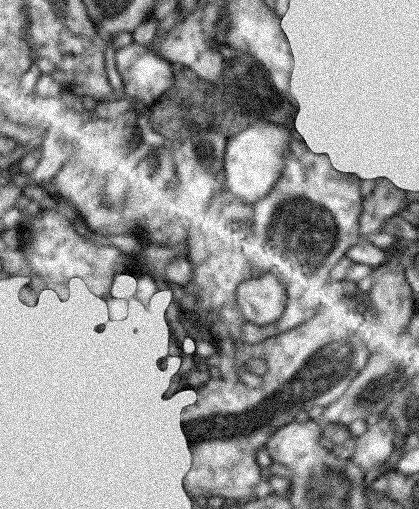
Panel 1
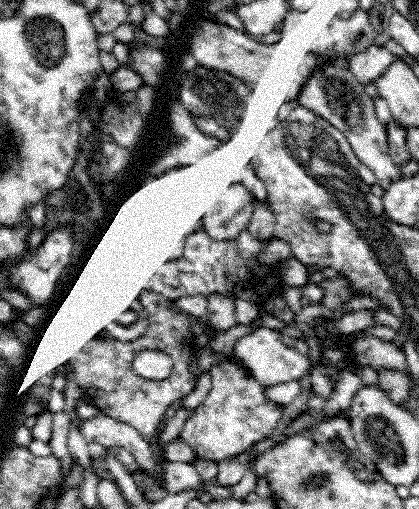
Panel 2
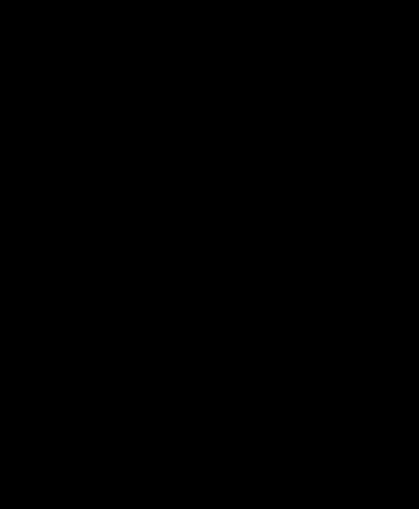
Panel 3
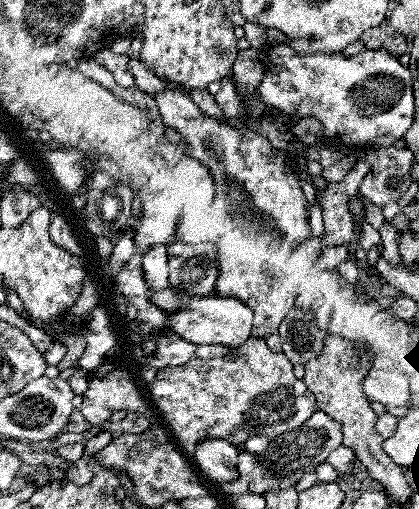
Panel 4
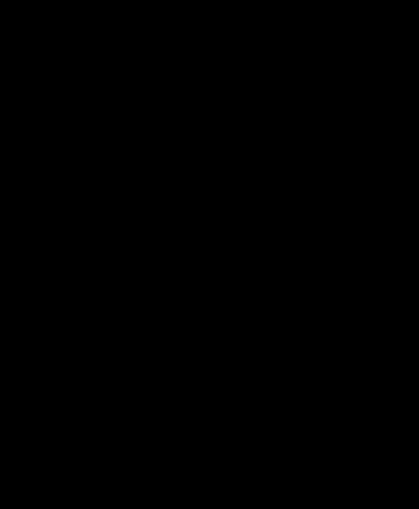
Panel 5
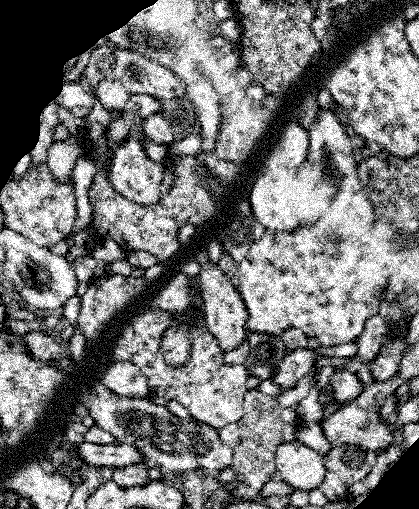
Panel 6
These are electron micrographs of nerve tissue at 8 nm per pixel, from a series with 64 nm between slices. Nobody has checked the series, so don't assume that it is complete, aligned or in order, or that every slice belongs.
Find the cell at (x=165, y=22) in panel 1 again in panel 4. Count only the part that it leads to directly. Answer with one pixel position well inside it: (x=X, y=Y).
(x=91, y=69)

